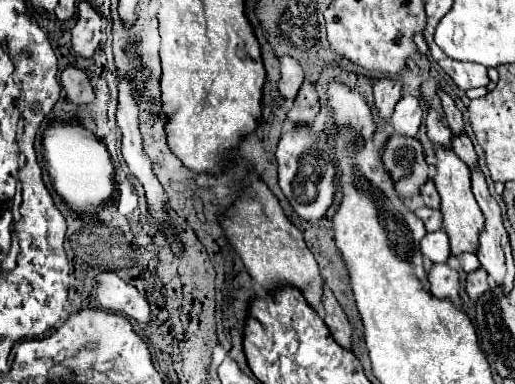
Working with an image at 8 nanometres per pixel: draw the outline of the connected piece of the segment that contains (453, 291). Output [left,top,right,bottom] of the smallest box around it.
[427,263,459,301]

